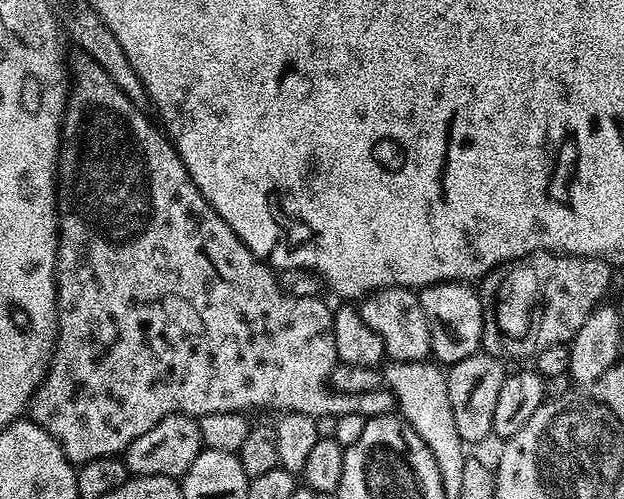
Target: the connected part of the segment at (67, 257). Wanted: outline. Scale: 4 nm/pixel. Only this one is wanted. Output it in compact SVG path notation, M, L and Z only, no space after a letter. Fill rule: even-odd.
M82 55L79 58L79 61L73 62L72 65L72 84L70 97L66 100L66 114L62 116L62 148L58 151L58 171L56 174L56 188L58 190L58 268L56 270L56 280L58 282L58 338L54 344L54 354L50 360L50 368L46 371L46 378L30 401L29 420L35 421L37 425L44 427L44 431L48 431L48 435L55 437L71 465L81 467L87 465L92 459L125 454L126 448L136 439L140 439L140 435L144 435L144 431L152 431L152 427L156 427L156 423L160 423L166 417L171 417L174 413L184 413L197 419L216 411L241 413L251 411L250 409L278 409L277 411L282 413L299 412L298 401L309 399L310 388L314 388L319 395L327 392L330 372L339 362L336 339L334 338L334 314L331 306L326 306L321 301L322 297L318 295L310 298L296 298L286 293L279 285L279 278L276 276L275 270L271 269L266 262L256 255L252 255L248 246L234 234L232 227L228 227L228 223L224 223L224 219L220 219L220 215L206 202L204 195L188 175L184 163L179 159L177 151L174 150L174 146L165 132L155 122L154 126L142 114L143 110L134 105L132 99L128 99L128 95L124 95L124 91L120 91L120 87L116 87L116 83L112 83L108 74L91 57ZM222 305L230 305L230 315L226 314L226 309L222 309ZM234 305L246 305L246 309L242 309L242 314L239 317L234 315Z

